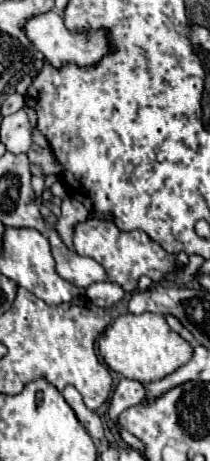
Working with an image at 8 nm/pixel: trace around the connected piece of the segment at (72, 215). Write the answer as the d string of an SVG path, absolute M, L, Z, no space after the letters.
M64 197L62 199L62 207L60 209L62 209L62 213L60 213L54 229L60 235L60 239L64 241L64 245L70 247L70 250L74 250L74 227L80 221L86 221L88 219L88 211L86 211L86 207L82 203L78 203L76 199L70 199L70 197Z

